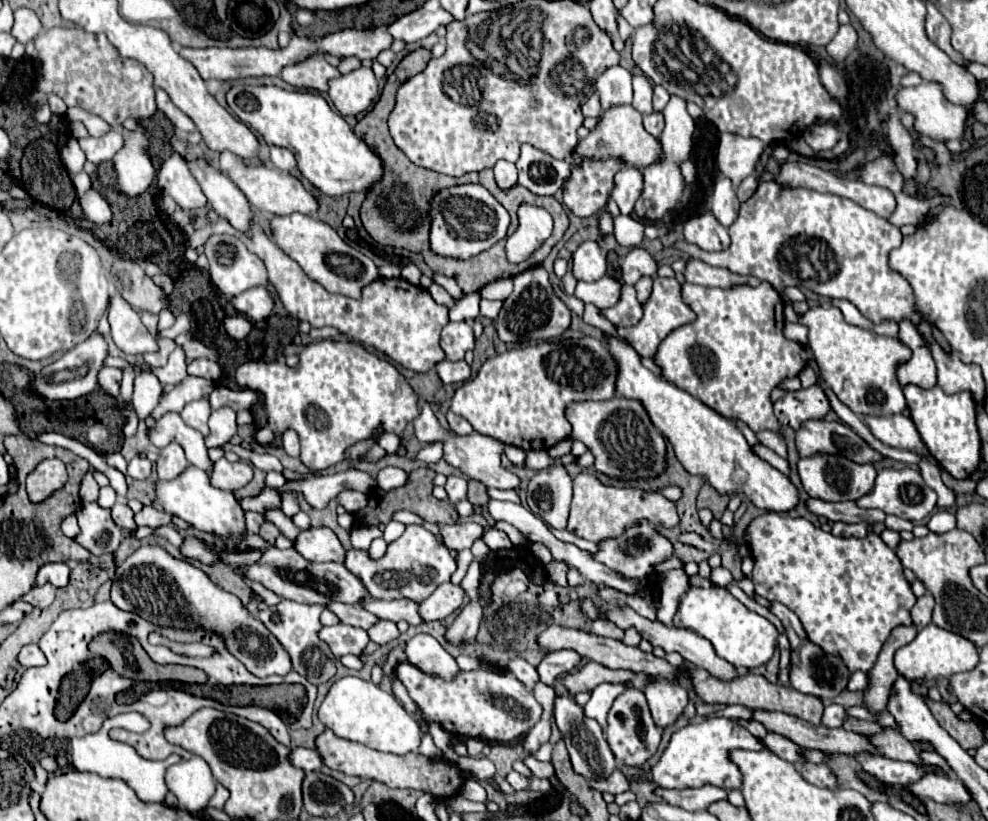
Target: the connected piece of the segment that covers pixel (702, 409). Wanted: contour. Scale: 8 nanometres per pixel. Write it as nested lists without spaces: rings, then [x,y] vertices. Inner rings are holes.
[[[606,335],[606,347],[610,349],[618,365],[616,395],[638,399],[644,405],[646,413],[650,415],[650,421],[672,443],[678,461],[684,465],[688,473],[706,475],[706,479],[718,493],[744,493],[756,507],[766,511],[782,513],[796,507],[796,487],[790,483],[786,475],[782,475],[770,463],[762,461],[752,453],[744,435],[730,419],[722,417],[718,411],[710,409],[684,389],[668,383],[664,377],[654,375],[650,369],[642,365],[642,359],[636,353],[636,349],[626,345],[624,341]]]

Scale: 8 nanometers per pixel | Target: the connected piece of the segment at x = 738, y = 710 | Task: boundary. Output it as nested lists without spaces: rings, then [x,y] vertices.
[[[728,705],[728,707],[724,707],[724,709],[720,709],[720,711],[714,711],[712,715],[708,715],[708,717],[718,717],[718,715],[722,715],[722,717],[730,717],[730,719],[734,719],[734,717],[742,717],[742,719],[752,719],[752,711],[748,711],[746,707],[742,707],[742,705]]]

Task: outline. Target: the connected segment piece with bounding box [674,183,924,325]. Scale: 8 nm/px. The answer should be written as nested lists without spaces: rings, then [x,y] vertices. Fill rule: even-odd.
[[[760,183],[756,193],[746,203],[742,203],[738,219],[730,225],[728,231],[732,243],[720,253],[706,253],[690,245],[688,241],[674,243],[674,249],[680,249],[686,255],[708,265],[768,281],[776,291],[784,291],[784,287],[788,285],[806,285],[818,295],[846,299],[854,303],[862,311],[862,315],[876,323],[884,319],[910,319],[914,325],[918,325],[918,321],[924,319],[916,313],[914,293],[908,281],[888,267],[890,249],[902,243],[900,229],[850,199],[820,193],[814,189],[790,189],[778,183]],[[790,239],[796,239],[800,243],[808,239],[824,241],[834,253],[838,273],[824,283],[798,283],[798,275],[788,275],[788,271],[784,271],[780,263],[780,251]]]

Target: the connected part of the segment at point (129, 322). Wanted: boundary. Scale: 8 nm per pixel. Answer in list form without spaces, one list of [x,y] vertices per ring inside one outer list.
[[[112,293],[108,319],[112,327],[112,339],[126,355],[142,357],[144,353],[158,351],[158,343],[140,321],[140,315],[118,293]]]

